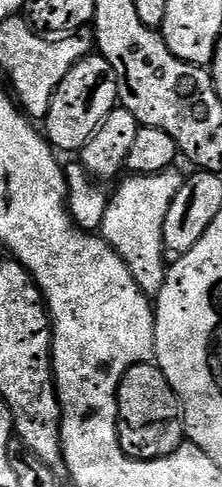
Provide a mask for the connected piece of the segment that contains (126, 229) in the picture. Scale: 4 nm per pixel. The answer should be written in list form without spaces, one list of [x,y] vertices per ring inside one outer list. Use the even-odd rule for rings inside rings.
[[[171,167],[159,173],[139,173],[130,175],[121,182],[122,186],[106,202],[104,219],[100,226],[100,236],[128,263],[132,279],[154,299],[164,287],[168,268],[168,258],[164,247],[164,221],[168,219],[168,207],[176,199],[184,180],[183,174]]]

